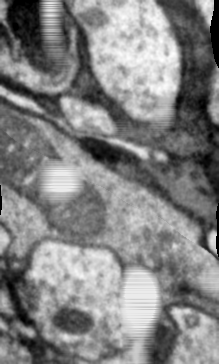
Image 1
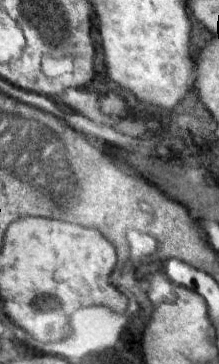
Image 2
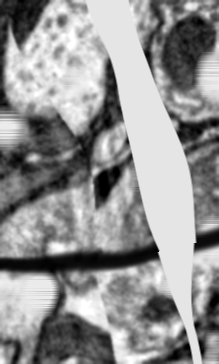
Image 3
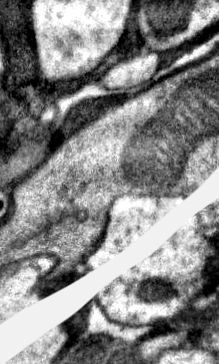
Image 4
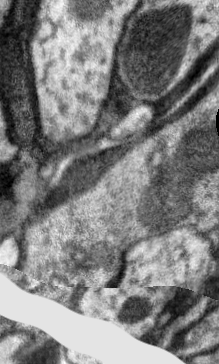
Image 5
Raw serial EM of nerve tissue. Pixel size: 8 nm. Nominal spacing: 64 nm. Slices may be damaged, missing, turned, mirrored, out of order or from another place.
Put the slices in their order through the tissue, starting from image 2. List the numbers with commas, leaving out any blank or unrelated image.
2, 3, 1, 4, 5

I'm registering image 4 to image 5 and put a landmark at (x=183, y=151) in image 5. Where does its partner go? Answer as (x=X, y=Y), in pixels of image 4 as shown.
(x=183, y=101)

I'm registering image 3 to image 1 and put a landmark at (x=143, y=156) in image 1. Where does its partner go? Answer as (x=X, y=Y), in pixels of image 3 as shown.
(x=54, y=159)

